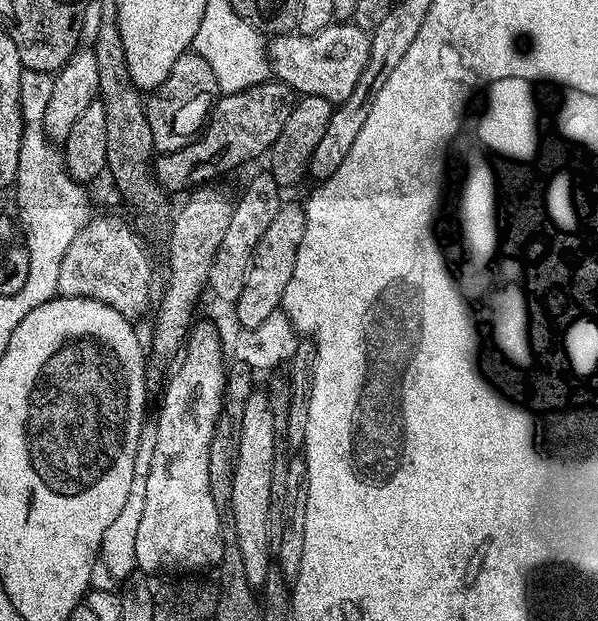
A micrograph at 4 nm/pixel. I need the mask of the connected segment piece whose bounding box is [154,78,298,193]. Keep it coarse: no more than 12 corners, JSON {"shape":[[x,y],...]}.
{"shape":[[276,78],[221,95],[199,135],[155,157],[183,193],[265,155],[297,93]]}

